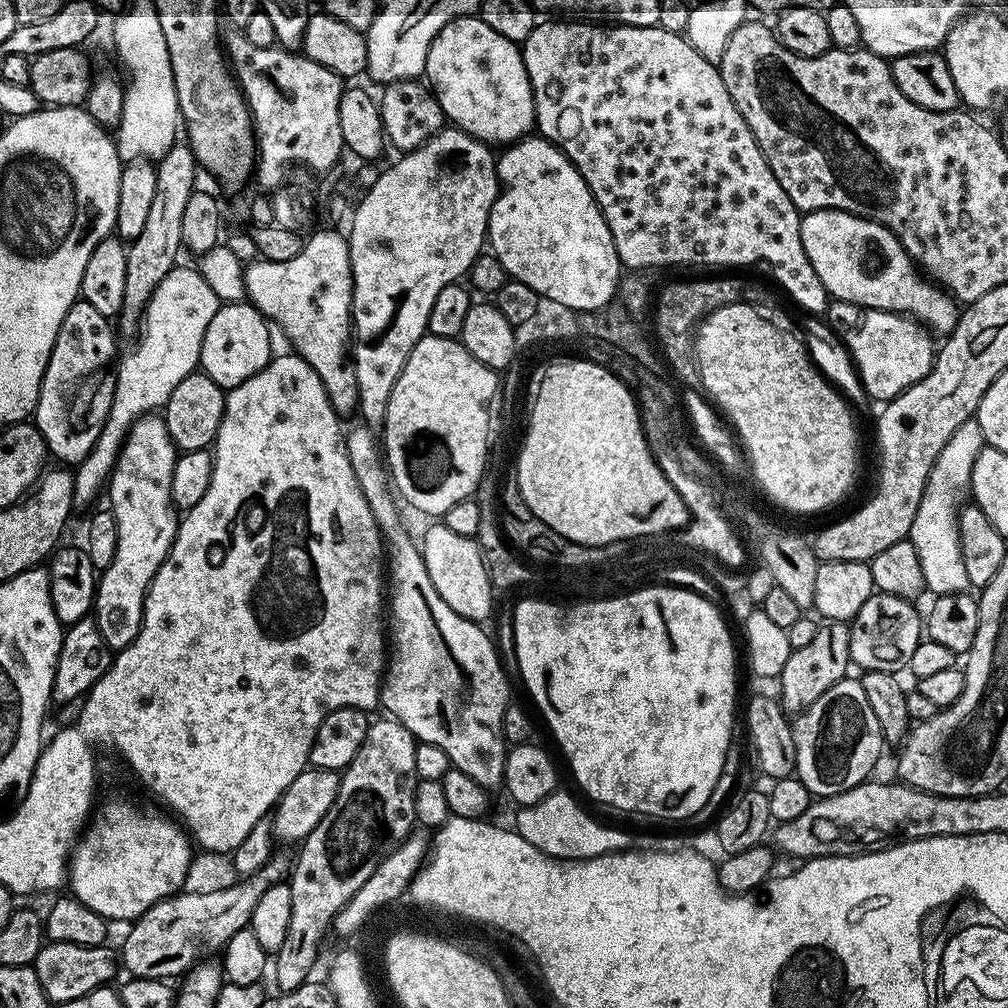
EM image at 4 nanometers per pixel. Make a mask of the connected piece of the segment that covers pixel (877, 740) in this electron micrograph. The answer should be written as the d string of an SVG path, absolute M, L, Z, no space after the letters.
M845 678L830 686L814 706L792 720L792 733L796 747L795 775L816 798L842 794L865 783L880 760L880 751L886 748L878 718L874 718L874 709L856 678Z

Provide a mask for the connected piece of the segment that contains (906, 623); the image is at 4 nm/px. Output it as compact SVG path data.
M877 591L858 610L850 627L850 658L855 667L864 672L899 673L907 669L910 654L920 645L922 639L922 616L916 613L917 605L894 594Z

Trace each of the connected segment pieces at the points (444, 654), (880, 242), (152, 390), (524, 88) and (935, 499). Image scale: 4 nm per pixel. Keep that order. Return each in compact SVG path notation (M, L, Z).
M367 426L359 427L350 430L347 429L344 445L350 458L350 466L354 466L354 478L358 478L362 494L374 514L376 524L380 528L380 535L386 545L386 572L390 577L390 655L386 660L386 671L380 689L380 704L382 708L388 711L385 713L391 719L397 720L402 726L406 726L406 730L410 730L410 734L416 737L419 743L433 744L442 750L446 750L448 763L451 767L462 770L462 774L470 774L470 778L474 778L474 782L478 782L478 786L489 790L499 789L504 783L504 763L508 757L508 748L504 739L504 712L508 709L510 703L510 697L508 697L508 680L504 677L504 668L500 665L500 656L496 653L496 648L492 645L491 638L480 629L483 627L477 621L462 618L462 614L450 610L450 606L446 606L446 602L442 602L442 594L438 594L438 590L434 590L434 586L430 582L428 571L426 570L423 551L418 547L417 541L416 544L412 541L411 534L404 529L404 524L400 521L400 512L396 509L397 497L390 487L390 476L386 471L386 462L382 457L382 448L378 443L377 433L370 431Z
M827 208L803 213L800 233L806 258L810 258L814 274L822 278L822 286L832 300L844 300L847 304L859 304L862 308L911 314L936 334L954 330L958 315L957 301L922 275L916 261L908 257L902 242L898 242L896 235L886 226L849 212Z
M177 266L166 274L166 278L162 278L162 282L158 282L158 290L154 290L144 308L136 352L119 357L115 369L114 402L110 406L106 426L102 426L102 434L98 434L94 450L86 454L81 464L75 465L73 505L88 504L99 492L101 495L105 491L132 423L139 416L159 413L170 394L174 394L174 386L200 368L202 338L206 338L206 326L210 326L214 314L218 314L221 303L218 294L210 290L210 282L202 278L199 267Z
M479 15L459 16L438 30L434 42L430 42L428 47L424 76L436 95L436 101L442 106L445 117L476 140L483 140L489 146L507 146L523 140L533 131L536 103L530 78L526 74L521 45L510 38L502 38L502 34L498 34L494 26L486 26Z
M976 419L967 420L950 436L928 475L922 501L911 523L909 540L918 552L925 589L932 592L931 595L966 592L971 587L965 563L961 561L959 510L962 492L964 490L965 493L971 485L974 462L985 446L984 435Z

